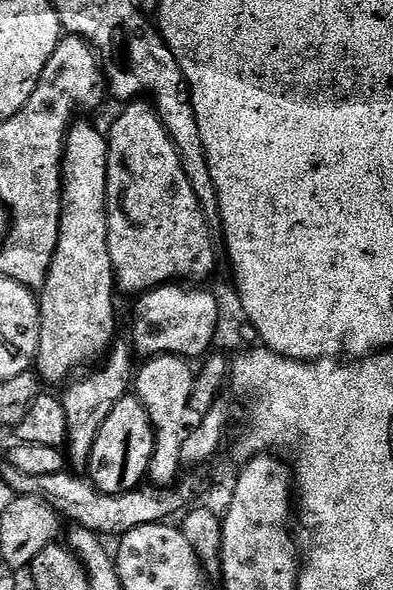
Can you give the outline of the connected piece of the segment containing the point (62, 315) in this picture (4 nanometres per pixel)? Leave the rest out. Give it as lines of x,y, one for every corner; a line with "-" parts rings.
81,118
74,119
65,136
62,160
62,195
59,240
44,286
39,290
40,340
35,370
44,383
64,383
83,364
90,365
104,357
114,343
115,306
113,292
115,281
107,246
106,182
109,144
106,133
92,128

